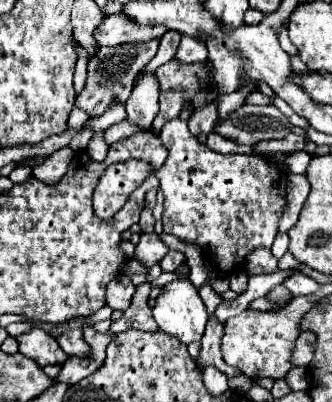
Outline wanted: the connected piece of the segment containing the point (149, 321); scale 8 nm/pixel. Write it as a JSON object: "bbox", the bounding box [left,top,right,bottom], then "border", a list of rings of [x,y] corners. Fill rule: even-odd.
{"bbox":[110,282,158,334],"border":[[[148,282],[136,286],[136,294],[132,298],[130,308],[124,312],[124,316],[116,322],[112,322],[110,332],[112,334],[120,334],[128,328],[136,328],[136,330],[148,330],[148,332],[155,332],[158,330],[156,322],[152,315],[152,308],[148,301],[150,298],[152,286]]]}

